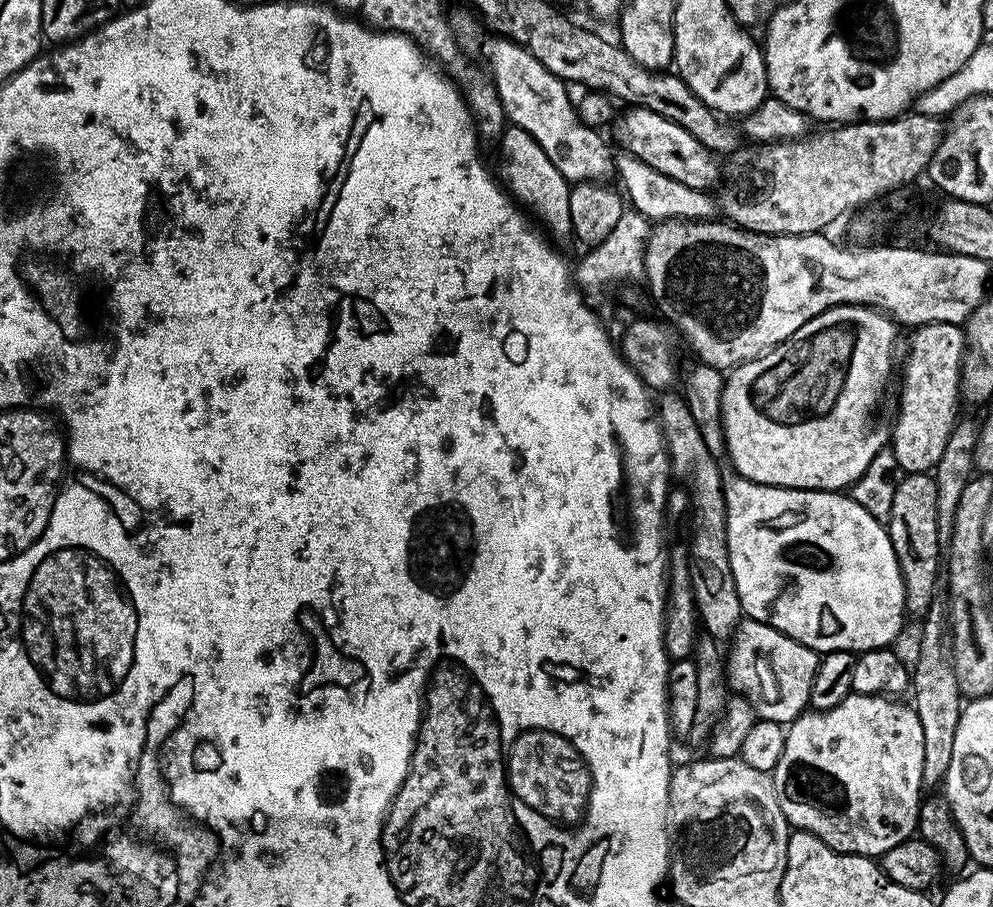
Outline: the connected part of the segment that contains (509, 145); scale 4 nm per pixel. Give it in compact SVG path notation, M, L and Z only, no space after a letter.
M507 125L500 139L500 146L508 150L504 166L503 181L509 193L529 211L548 224L558 236L569 237L572 233L570 222L570 182L554 166L532 135L516 125Z

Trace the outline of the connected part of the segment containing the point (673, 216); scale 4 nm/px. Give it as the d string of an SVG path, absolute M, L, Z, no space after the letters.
M617 151L614 156L614 172L620 175L619 187L626 197L627 203L635 211L647 216L649 221L661 220L710 220L717 215L718 204L712 200L707 191L682 186L682 182L674 182L674 178L666 178L666 174L658 174L654 166L648 166L642 158L632 152Z

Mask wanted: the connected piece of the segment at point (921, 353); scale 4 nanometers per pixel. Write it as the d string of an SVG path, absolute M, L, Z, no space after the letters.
M926 324L917 327L911 334L913 336L908 344L908 361L904 364L904 405L900 412L898 408L895 413L890 447L905 473L931 473L938 458L942 458L942 452L946 450L946 444L950 442L952 431L958 423L956 411L962 405L960 382L964 371L966 341L964 328L959 324Z

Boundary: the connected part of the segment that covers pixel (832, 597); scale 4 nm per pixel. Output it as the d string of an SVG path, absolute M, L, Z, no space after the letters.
M697 363L695 367L686 376L684 397L722 478L726 506L726 546L743 615L747 619L768 624L774 630L802 642L802 646L810 646L821 654L859 654L895 645L895 640L904 628L906 590L887 527L866 514L866 510L862 510L862 506L858 506L858 502L854 502L851 495L843 491L775 488L750 482L737 472L733 460L728 457L725 432L721 426L725 375L721 369L708 364Z

